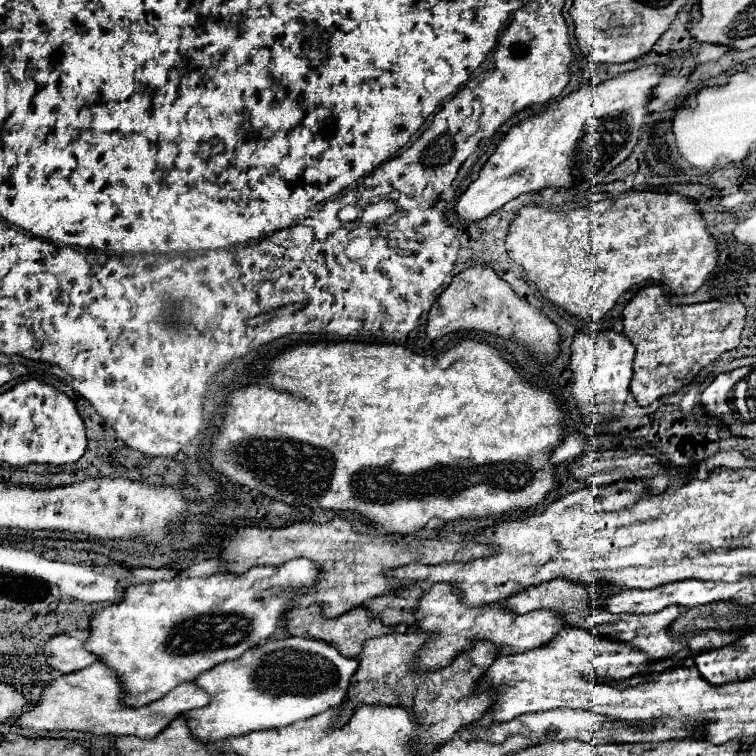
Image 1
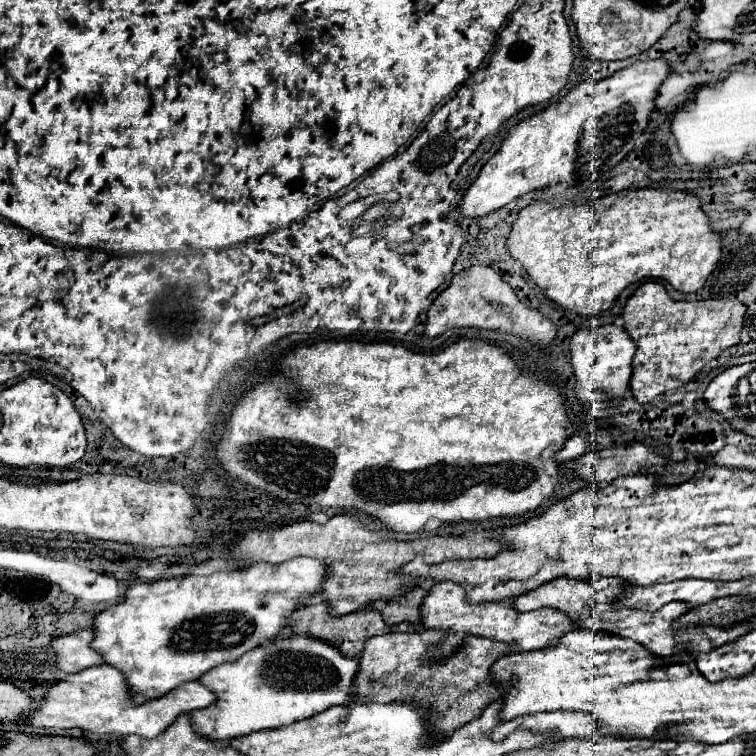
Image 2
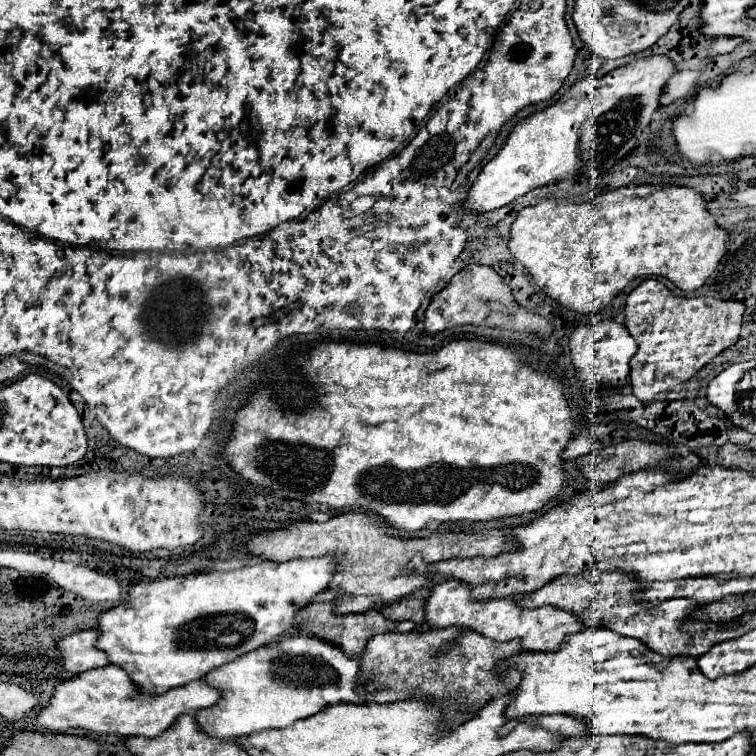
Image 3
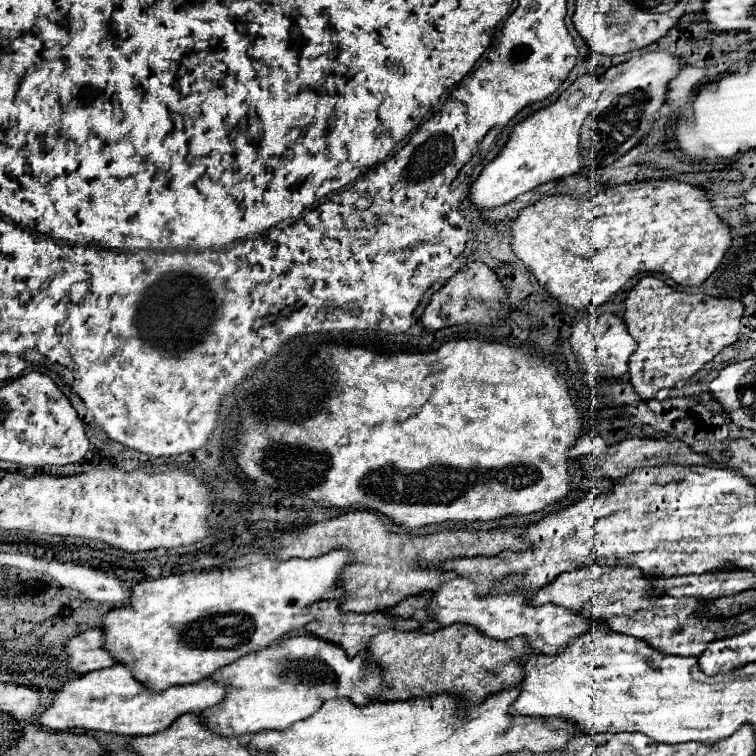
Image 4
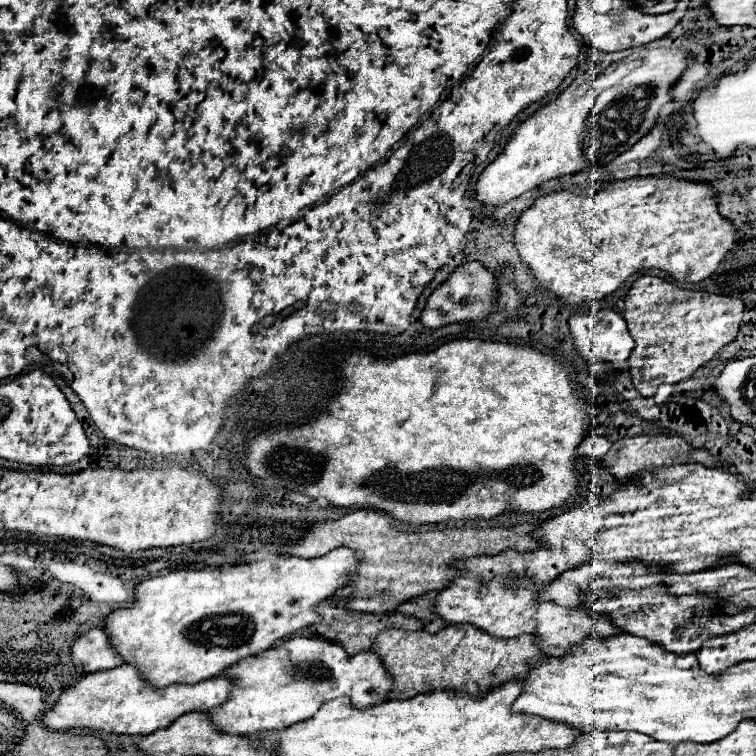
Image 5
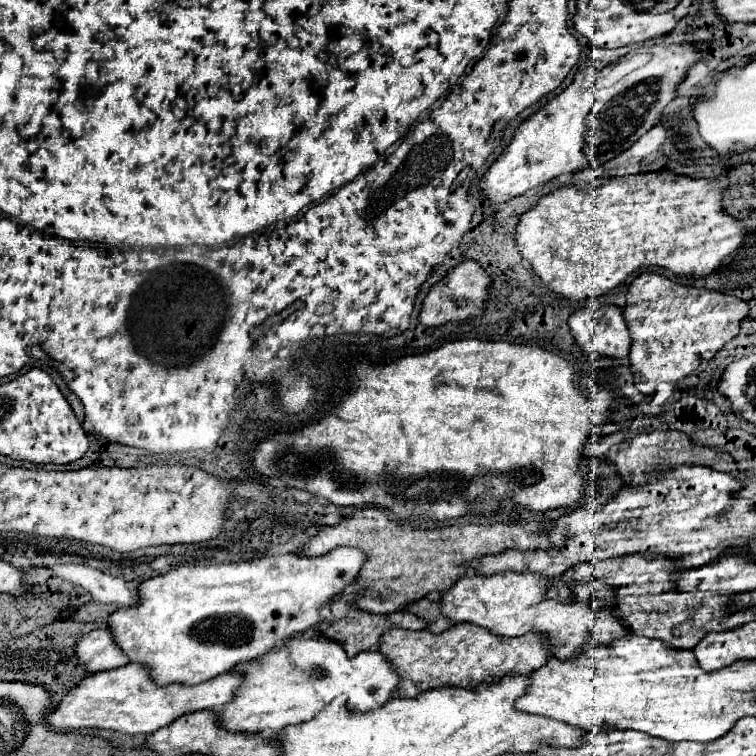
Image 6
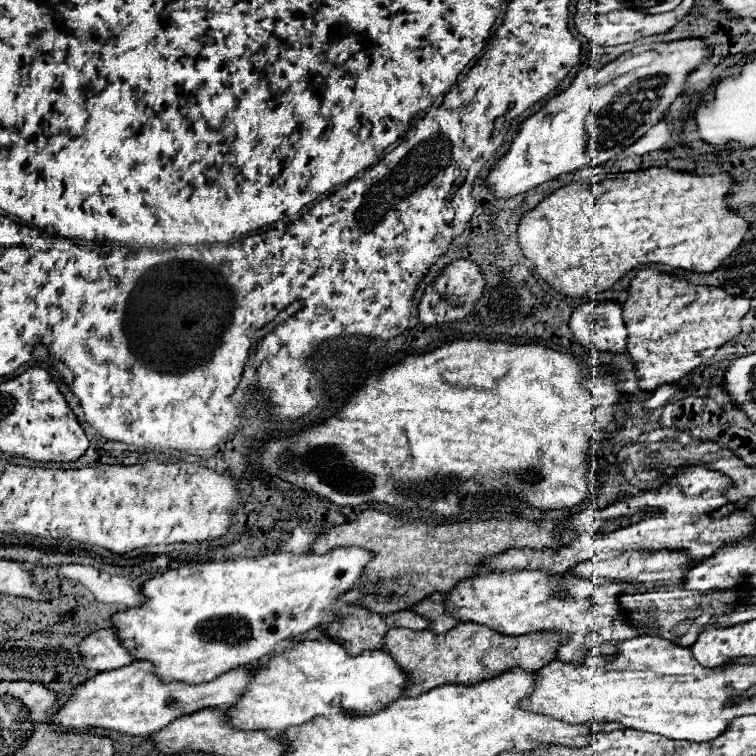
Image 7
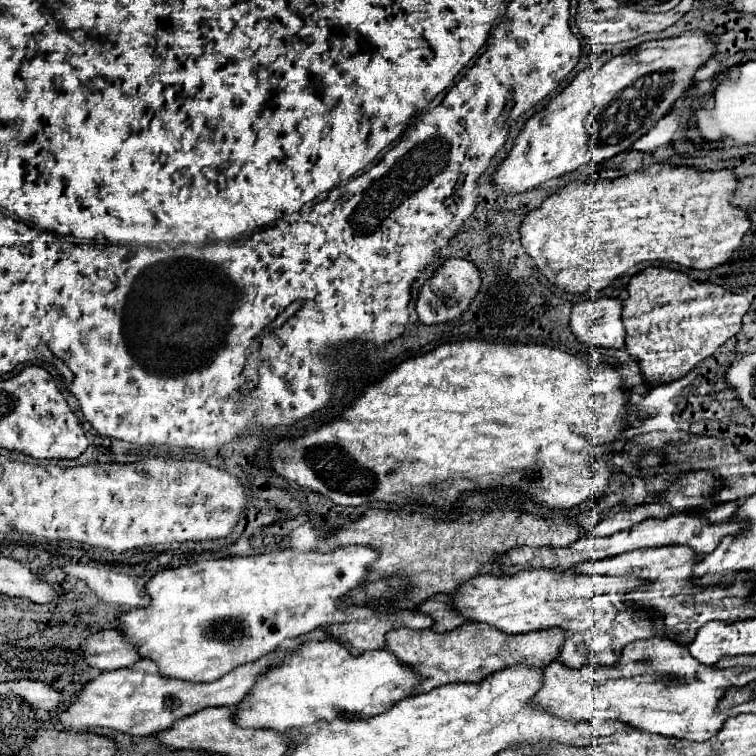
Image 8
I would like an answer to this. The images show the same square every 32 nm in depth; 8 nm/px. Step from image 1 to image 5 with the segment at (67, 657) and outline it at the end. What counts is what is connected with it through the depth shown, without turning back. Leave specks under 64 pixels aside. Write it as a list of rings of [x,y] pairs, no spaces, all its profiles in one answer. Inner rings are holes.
[[[102,628],[88,630],[86,634],[78,636],[72,646],[72,662],[80,672],[98,672],[120,666],[124,660],[110,648],[108,636]]]

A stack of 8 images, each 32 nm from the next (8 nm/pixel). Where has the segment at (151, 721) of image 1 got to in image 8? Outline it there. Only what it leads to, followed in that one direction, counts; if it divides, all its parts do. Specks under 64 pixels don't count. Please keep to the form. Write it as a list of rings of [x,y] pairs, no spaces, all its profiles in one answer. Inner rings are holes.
[[[272,652],[252,664],[244,664],[224,674],[220,680],[194,684],[182,680],[168,680],[158,674],[158,666],[152,660],[138,660],[132,668],[120,668],[112,672],[102,672],[98,678],[90,680],[78,698],[60,712],[58,720],[68,730],[88,730],[88,728],[112,728],[132,736],[152,736],[158,734],[180,720],[208,706],[236,706],[242,702],[246,692],[254,686],[254,680],[266,672],[274,662],[282,660],[286,652]]]

